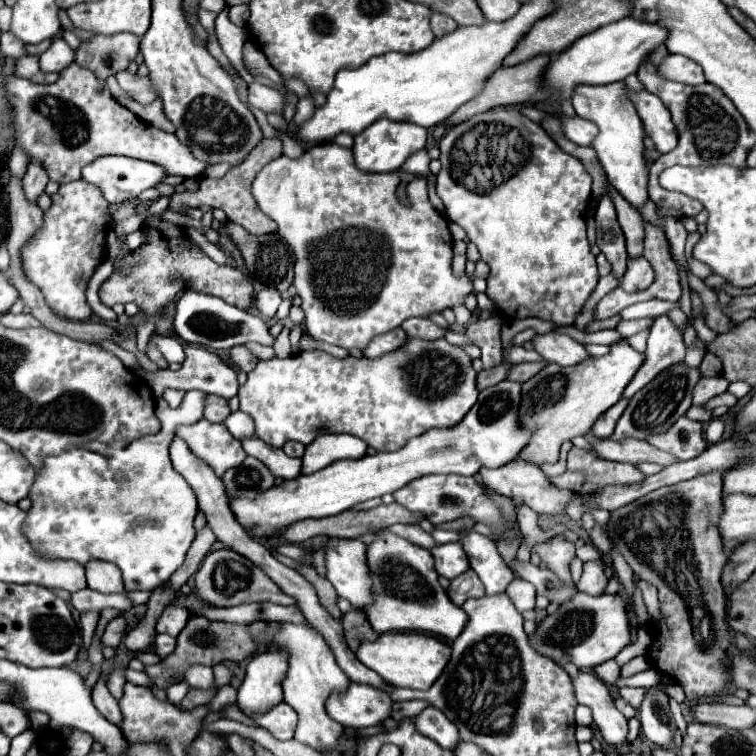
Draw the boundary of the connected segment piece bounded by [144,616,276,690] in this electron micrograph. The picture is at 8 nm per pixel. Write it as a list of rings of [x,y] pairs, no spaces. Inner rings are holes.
[[[190,616],[188,624],[184,626],[184,630],[178,634],[178,646],[176,650],[162,662],[154,664],[154,666],[146,666],[146,674],[152,680],[152,684],[156,688],[166,690],[170,684],[182,682],[184,674],[190,666],[194,664],[204,664],[204,666],[216,666],[218,662],[224,660],[246,660],[252,650],[256,650],[256,644],[266,644],[270,640],[270,636],[274,634],[276,624],[268,624],[268,622],[254,622],[252,626],[244,626],[244,624],[228,624],[228,622],[212,622],[206,620],[204,616]],[[254,634],[254,640],[252,640]]]

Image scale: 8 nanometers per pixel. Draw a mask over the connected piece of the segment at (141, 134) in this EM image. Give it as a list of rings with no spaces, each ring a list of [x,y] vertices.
[[[76,62],[64,68],[54,84],[42,86],[12,76],[6,82],[6,90],[14,106],[14,142],[26,150],[30,160],[40,160],[50,180],[58,184],[80,179],[80,170],[86,164],[98,156],[112,154],[148,160],[164,166],[168,174],[180,174],[184,178],[202,178],[210,166],[198,160],[176,134],[168,134],[120,106],[110,94],[108,84]]]

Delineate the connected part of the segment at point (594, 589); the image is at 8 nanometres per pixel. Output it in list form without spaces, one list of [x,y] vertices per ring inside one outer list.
[[[590,560],[590,562],[584,562],[584,572],[582,572],[582,578],[580,582],[576,584],[580,592],[586,592],[586,594],[592,594],[592,596],[598,596],[604,592],[608,580],[604,576],[604,562],[602,560]]]

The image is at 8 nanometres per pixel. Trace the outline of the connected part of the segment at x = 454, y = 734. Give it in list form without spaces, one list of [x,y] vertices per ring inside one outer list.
[[[424,708],[418,716],[416,716],[416,728],[432,738],[434,742],[438,742],[442,748],[446,750],[454,750],[460,744],[460,736],[458,736],[458,728],[452,720],[446,720],[446,716],[442,712],[438,712],[436,708]]]

